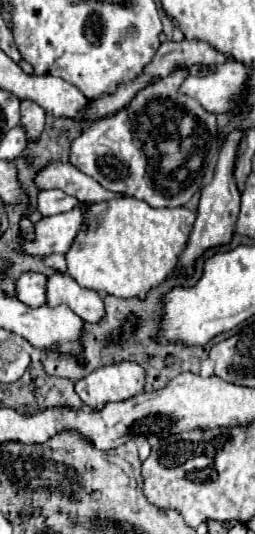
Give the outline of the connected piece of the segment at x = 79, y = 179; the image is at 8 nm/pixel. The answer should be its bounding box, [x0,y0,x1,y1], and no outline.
[34,162,120,202]

